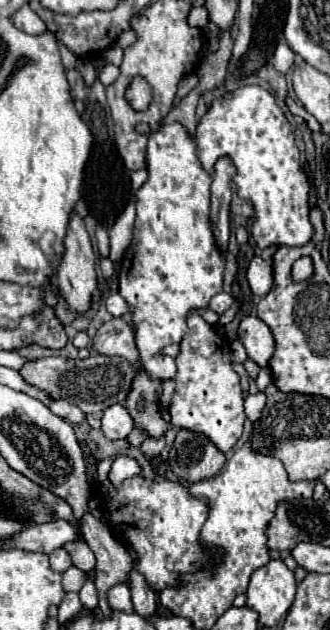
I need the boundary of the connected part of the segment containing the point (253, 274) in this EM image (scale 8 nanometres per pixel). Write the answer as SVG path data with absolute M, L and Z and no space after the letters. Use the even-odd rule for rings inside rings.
M254 256L248 270L246 270L246 278L248 278L248 284L252 288L254 294L258 296L266 296L274 284L274 278L272 278L272 266L268 262L264 262L260 256Z

